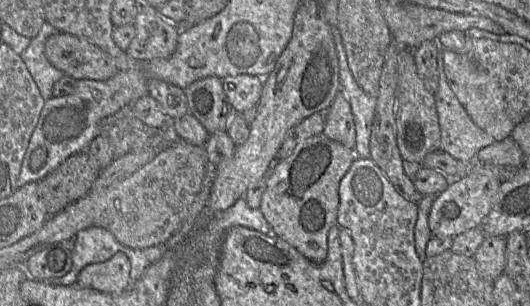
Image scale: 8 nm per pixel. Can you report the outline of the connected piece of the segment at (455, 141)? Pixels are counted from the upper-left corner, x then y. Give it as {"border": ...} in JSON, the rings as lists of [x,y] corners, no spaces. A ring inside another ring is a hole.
{"border":[[[443,52],[437,55],[438,86],[434,93],[435,108],[440,127],[440,150],[455,159],[468,162],[475,161],[479,150],[495,142],[495,139],[479,128],[470,118],[454,92],[449,87],[444,73]]]}

